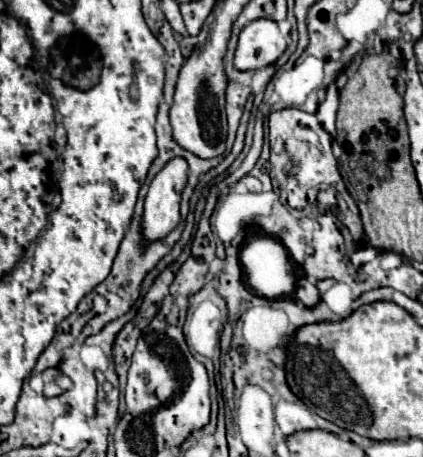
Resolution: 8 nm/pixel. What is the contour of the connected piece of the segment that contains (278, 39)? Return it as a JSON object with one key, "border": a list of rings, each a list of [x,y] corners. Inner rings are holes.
{"border":[[[256,19],[242,29],[238,39],[234,67],[238,71],[254,71],[276,63],[276,59],[286,49],[286,39],[282,37],[278,23],[270,19]]]}

